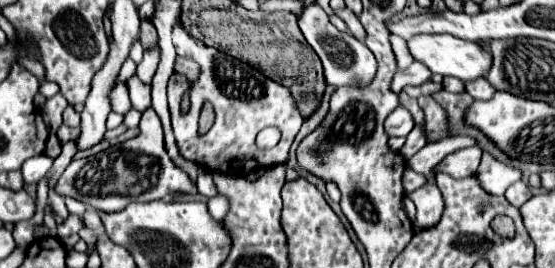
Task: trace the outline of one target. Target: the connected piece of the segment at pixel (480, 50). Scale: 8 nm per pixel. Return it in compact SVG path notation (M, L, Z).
M443 33L443 35L415 35L407 43L411 49L411 55L417 61L425 63L433 73L439 73L443 77L451 75L461 81L471 81L471 79L487 77L487 73L491 69L491 51L489 49L481 47L479 43L459 39L455 35L447 35L447 33Z

